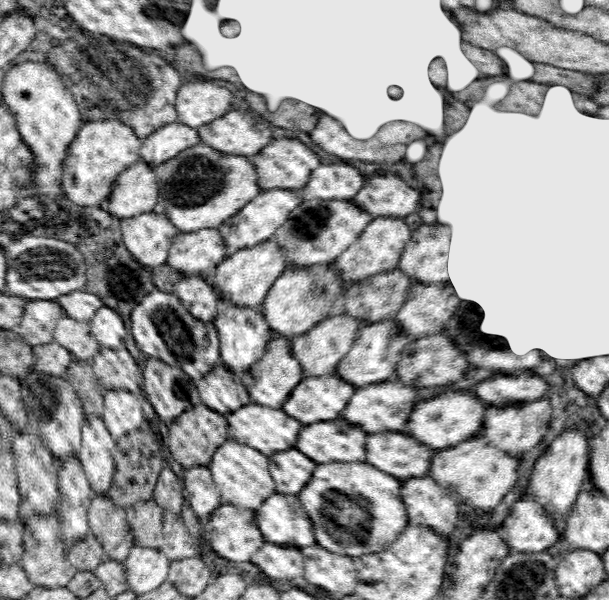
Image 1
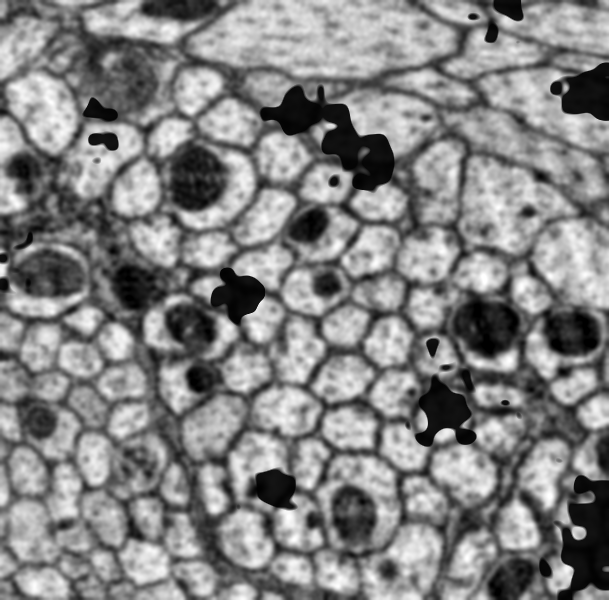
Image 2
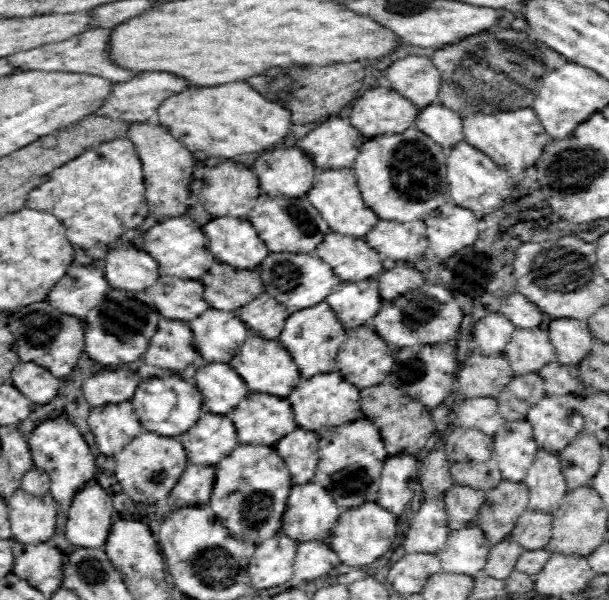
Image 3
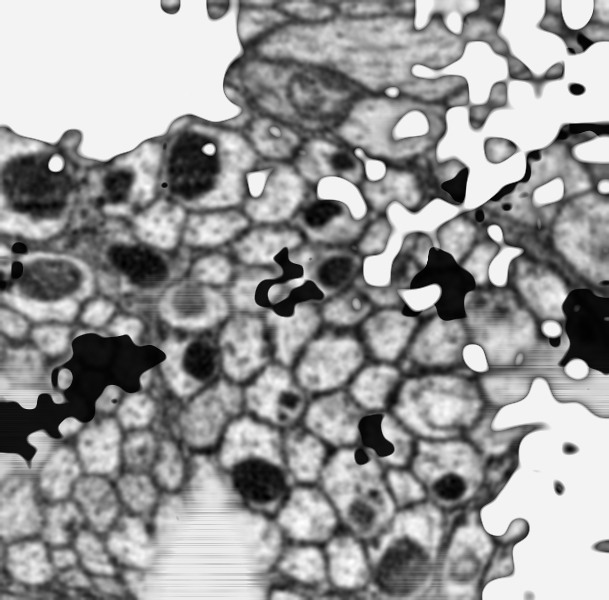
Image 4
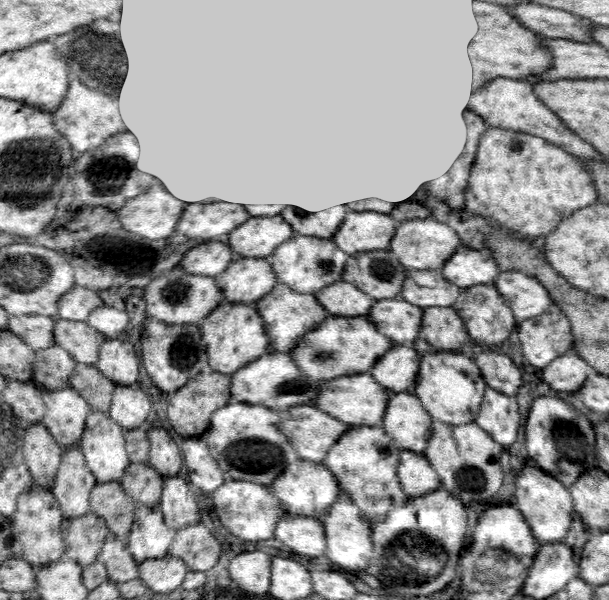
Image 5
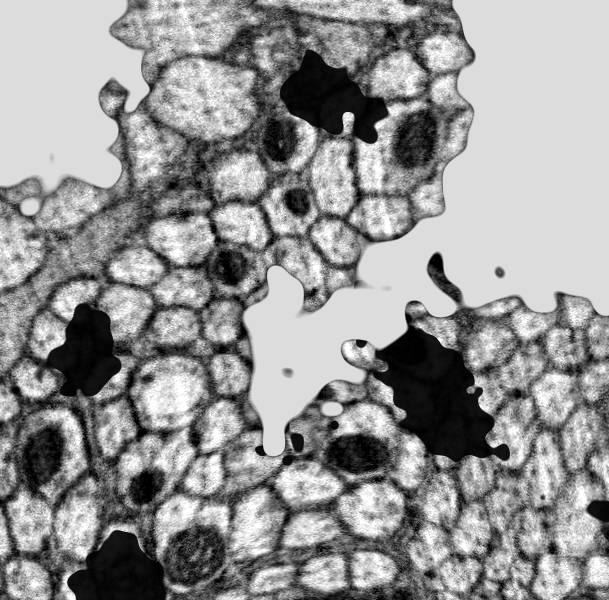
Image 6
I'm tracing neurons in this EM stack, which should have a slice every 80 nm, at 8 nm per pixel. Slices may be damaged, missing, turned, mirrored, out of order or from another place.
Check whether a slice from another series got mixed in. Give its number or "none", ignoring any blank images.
none

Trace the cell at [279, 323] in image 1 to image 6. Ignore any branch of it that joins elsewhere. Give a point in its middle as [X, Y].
[296, 264]

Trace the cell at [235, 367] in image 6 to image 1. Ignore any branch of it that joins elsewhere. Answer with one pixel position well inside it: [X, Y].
[377, 408]

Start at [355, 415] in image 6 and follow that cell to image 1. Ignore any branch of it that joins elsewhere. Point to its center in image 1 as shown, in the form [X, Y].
[239, 470]

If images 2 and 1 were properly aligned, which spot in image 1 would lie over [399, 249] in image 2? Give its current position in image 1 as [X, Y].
[407, 241]

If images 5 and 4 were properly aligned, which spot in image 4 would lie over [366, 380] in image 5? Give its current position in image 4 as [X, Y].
[339, 395]

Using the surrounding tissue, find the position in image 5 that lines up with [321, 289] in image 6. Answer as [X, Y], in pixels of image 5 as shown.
[278, 278]

